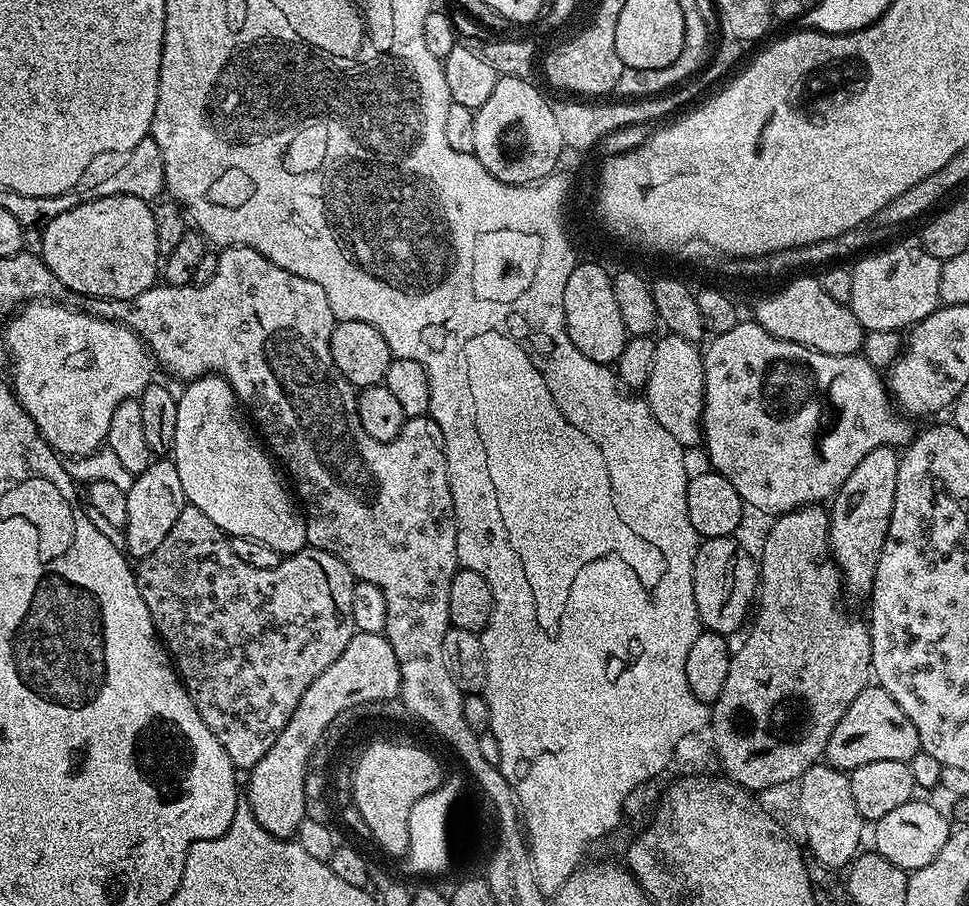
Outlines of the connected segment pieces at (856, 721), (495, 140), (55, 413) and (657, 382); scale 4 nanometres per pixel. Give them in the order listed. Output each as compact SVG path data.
M869 686L854 698L854 702L850 702L850 710L846 710L838 726L834 726L834 734L830 734L830 742L826 742L823 759L831 768L850 774L858 766L866 766L866 762L906 762L921 750L918 730L914 722L902 714L898 702L894 702L884 688Z
M501 75L490 98L475 109L472 155L494 174L494 178L507 184L532 184L543 176L553 175L560 151L566 148L549 98L534 85L532 80Z
M34 300L19 309L7 321L3 343L10 357L10 384L16 401L30 414L37 432L61 457L80 456L87 458L101 451L110 430L110 418L114 410L127 400L135 400L147 384L153 383L154 361L143 344L140 335L127 324L104 320L94 313L76 308L67 308L56 300Z
M664 334L656 340L654 362L646 385L648 408L662 427L686 450L702 440L704 419L704 357L701 349L686 338Z

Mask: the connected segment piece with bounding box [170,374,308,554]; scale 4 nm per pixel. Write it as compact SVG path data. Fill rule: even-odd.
M205 374L198 377L197 380L185 383L183 388L184 393L181 391L178 396L178 426L174 429L174 446L172 447L170 458L176 463L178 478L182 482L185 501L187 501L191 507L202 510L202 514L206 514L206 518L210 518L210 522L214 522L214 526L218 526L229 537L241 536L242 538L257 540L266 546L270 546L274 550L278 550L282 554L301 552L308 544L308 526L301 505L298 503L297 497L290 491L289 485L286 483L277 461L270 455L269 449L265 447L261 437L254 431L253 425L246 419L240 401L237 400L236 395L232 393L232 387L224 381L224 377L222 376Z

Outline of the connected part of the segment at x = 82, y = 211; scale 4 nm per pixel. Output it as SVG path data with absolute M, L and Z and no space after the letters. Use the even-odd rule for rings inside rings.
M97 196L95 200L78 202L74 206L74 210L66 210L66 214L58 214L58 218L54 218L49 224L44 225L42 229L44 237L40 240L41 249L39 248L43 262L52 271L54 278L58 278L58 282L62 282L62 286L69 293L77 292L78 295L84 296L83 298L99 298L102 300L129 300L134 298L157 283L158 269L162 264L162 253L158 246L158 234L154 234L154 214L152 210L153 205L149 201L142 198L134 198L133 196Z

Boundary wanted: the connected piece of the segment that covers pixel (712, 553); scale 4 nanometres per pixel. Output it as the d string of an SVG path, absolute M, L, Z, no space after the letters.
M735 535L701 539L696 545L696 557L692 560L694 602L698 606L700 623L707 631L726 637L745 627L758 596L757 557L753 553L751 556L736 539Z

